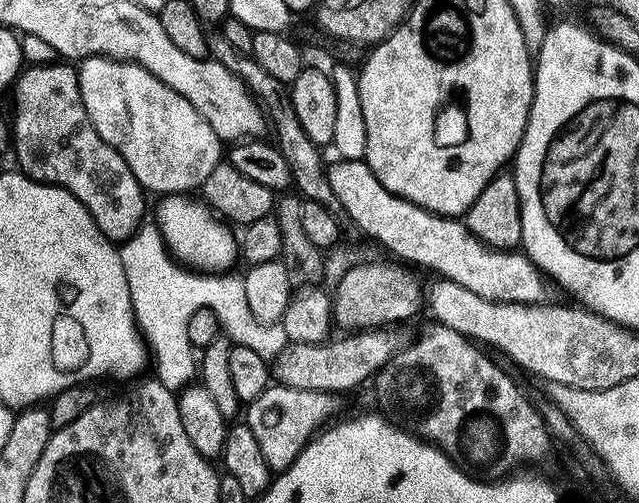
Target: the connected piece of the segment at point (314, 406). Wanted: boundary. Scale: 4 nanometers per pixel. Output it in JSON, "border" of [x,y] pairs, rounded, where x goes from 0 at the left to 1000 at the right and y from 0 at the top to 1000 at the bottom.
{"border":[[[427,763],[402,795],[391,801],[387,807],[387,845],[393,859],[399,859],[399,875],[405,875],[405,893],[423,930],[430,938],[454,934],[462,915],[468,915],[471,901],[484,889],[484,881],[529,829],[526,823],[534,815],[532,795],[535,793],[526,783],[507,783],[498,775],[463,775],[454,767]]]}

